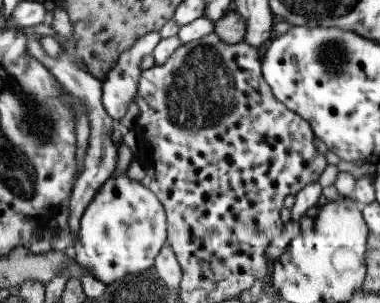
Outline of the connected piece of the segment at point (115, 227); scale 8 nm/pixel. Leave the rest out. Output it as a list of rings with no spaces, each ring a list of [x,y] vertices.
[[[125,171],[119,176],[110,176],[96,193],[81,219],[79,242],[71,249],[70,256],[79,261],[87,271],[106,286],[114,284],[129,274],[147,272],[155,265],[158,254],[169,239],[169,222],[165,205],[160,198],[142,182],[132,179]]]

